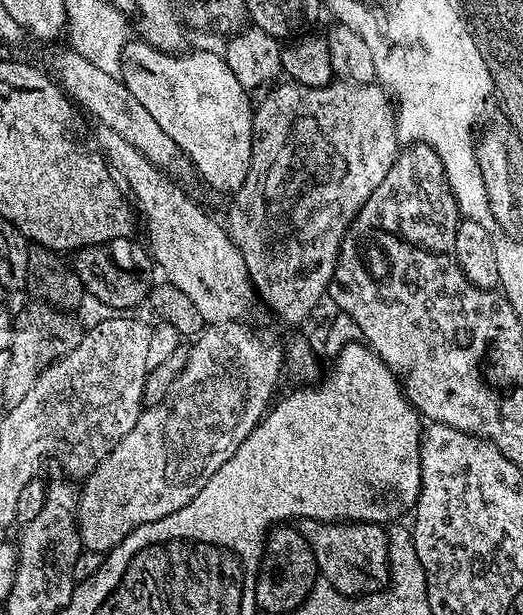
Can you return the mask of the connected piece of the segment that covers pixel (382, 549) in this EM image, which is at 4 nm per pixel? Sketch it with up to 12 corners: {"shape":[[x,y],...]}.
{"shape":[[377,522],[302,523],[322,581],[347,598],[391,585]]}

